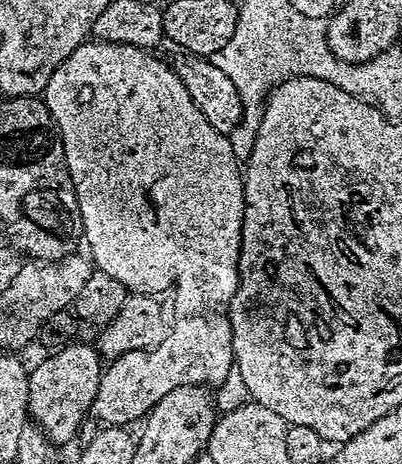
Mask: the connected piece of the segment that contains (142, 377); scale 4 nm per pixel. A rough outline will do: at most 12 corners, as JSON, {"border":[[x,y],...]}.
{"border":[[149,50],[48,80],[97,273],[174,282],[164,340],[103,369],[145,419],[235,369],[246,211],[227,135]]}

